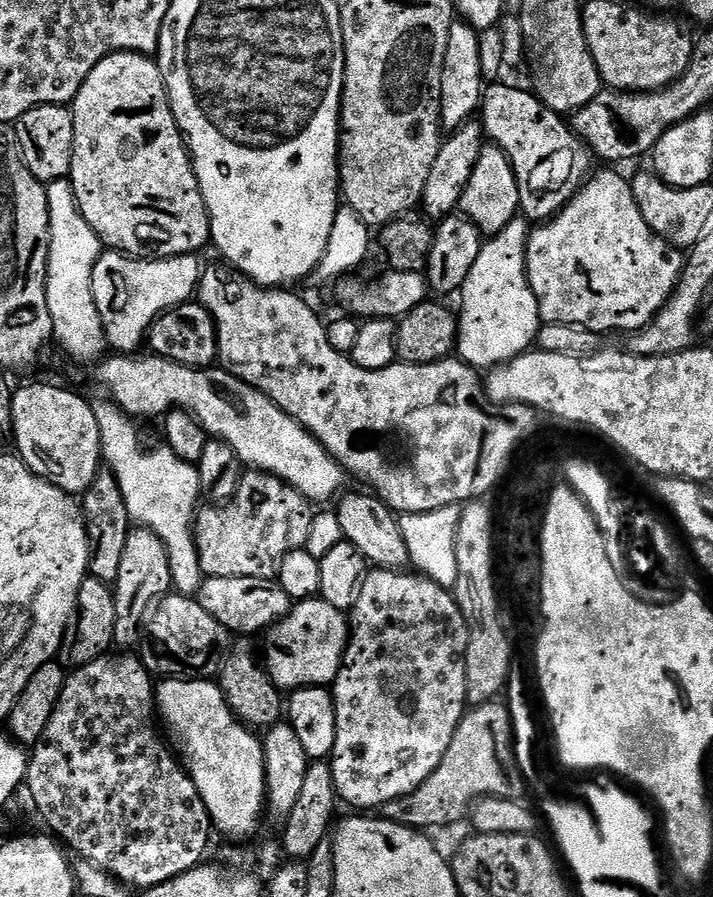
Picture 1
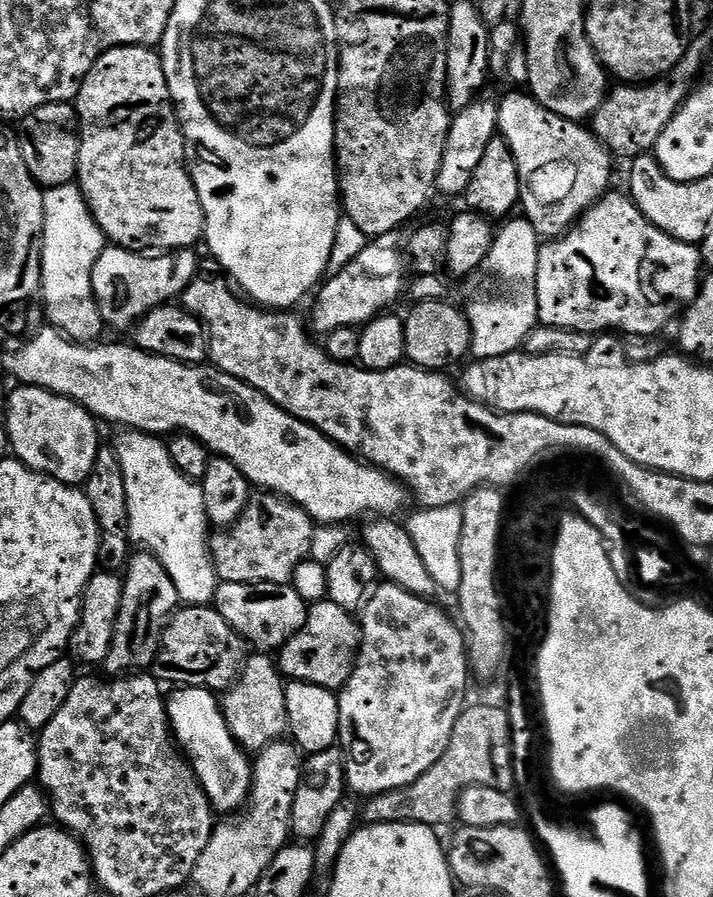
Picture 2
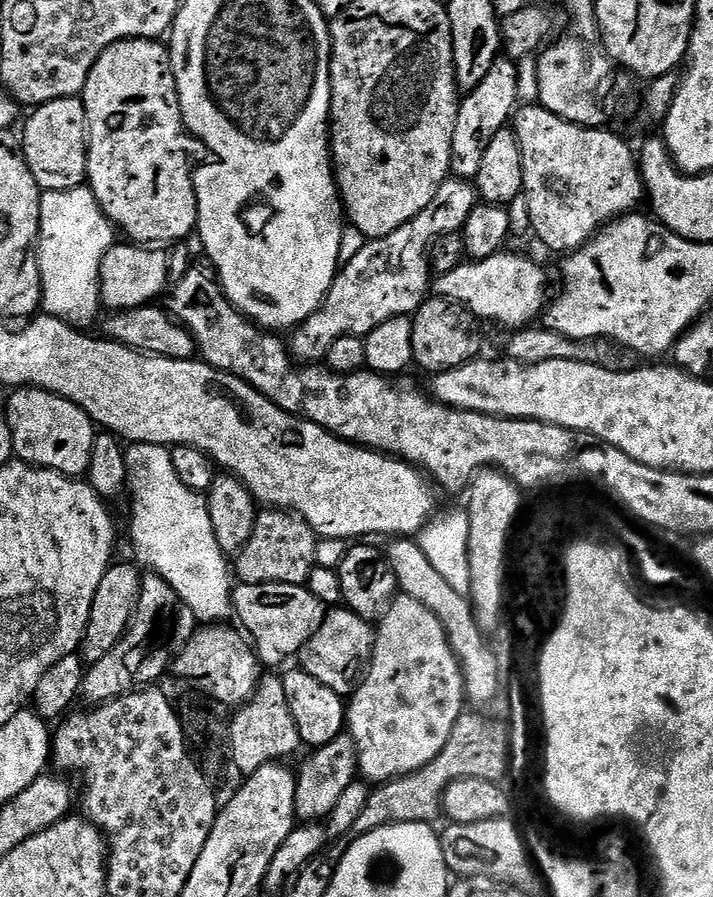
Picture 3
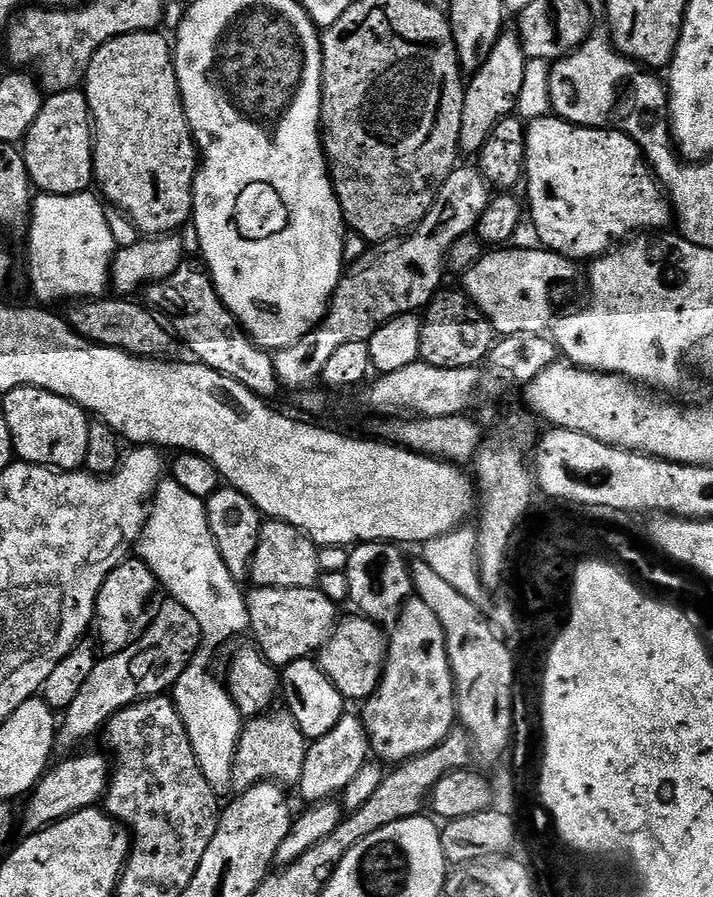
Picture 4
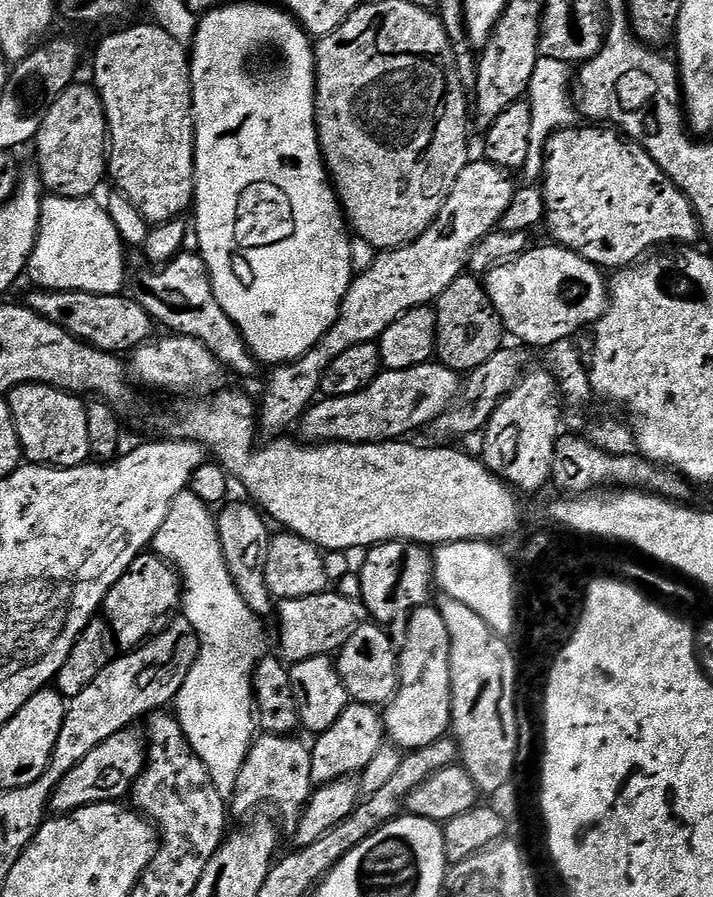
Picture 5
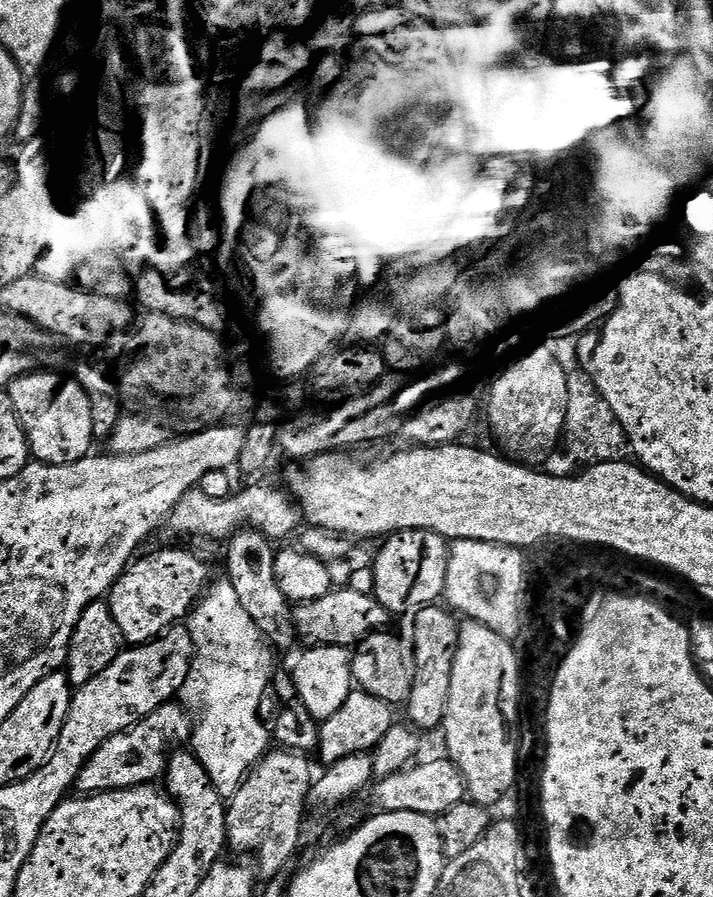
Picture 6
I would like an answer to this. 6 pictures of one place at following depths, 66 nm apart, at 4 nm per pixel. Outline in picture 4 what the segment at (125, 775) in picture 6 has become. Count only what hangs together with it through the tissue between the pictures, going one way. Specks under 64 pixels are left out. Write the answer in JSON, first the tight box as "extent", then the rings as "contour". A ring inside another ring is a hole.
{"extent":[22,752,110,836],"contour":[[[88,752],[85,756],[72,756],[61,764],[53,763],[27,797],[29,800],[24,808],[24,816],[22,812],[23,835],[33,836],[34,833],[57,824],[67,816],[73,816],[83,808],[97,807],[108,793],[110,779],[110,760],[107,755],[104,756]]]}

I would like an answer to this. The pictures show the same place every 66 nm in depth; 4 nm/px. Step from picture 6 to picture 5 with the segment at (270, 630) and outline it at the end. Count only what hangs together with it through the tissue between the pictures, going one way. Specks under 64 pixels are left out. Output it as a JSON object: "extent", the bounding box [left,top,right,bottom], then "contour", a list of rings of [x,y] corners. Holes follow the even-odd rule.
{"extent":[216,503,274,618],"contour":[[[225,503],[216,516],[216,529],[222,542],[222,554],[226,558],[230,578],[234,578],[234,586],[238,586],[238,594],[242,594],[246,606],[250,606],[250,610],[256,613],[257,617],[264,618],[264,615],[274,608],[274,597],[270,594],[264,577],[264,559],[270,543],[269,521],[255,503],[232,503]]]}

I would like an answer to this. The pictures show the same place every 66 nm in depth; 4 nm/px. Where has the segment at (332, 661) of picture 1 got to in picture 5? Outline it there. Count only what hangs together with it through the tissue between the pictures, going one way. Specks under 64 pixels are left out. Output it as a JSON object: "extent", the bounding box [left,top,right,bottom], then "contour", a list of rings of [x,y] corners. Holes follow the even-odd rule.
{"extent":[334,622,400,706],"contour":[[[365,622],[360,625],[359,628],[354,630],[354,634],[340,647],[340,651],[338,655],[335,657],[334,663],[336,669],[338,670],[338,674],[342,678],[342,682],[346,686],[346,690],[348,691],[348,698],[349,701],[355,702],[357,704],[370,704],[373,706],[384,706],[387,705],[389,700],[392,700],[396,696],[396,688],[400,684],[400,658],[398,655],[398,648],[397,645],[392,645],[392,640],[390,637],[387,636],[385,629],[381,627],[381,625],[375,622]]]}

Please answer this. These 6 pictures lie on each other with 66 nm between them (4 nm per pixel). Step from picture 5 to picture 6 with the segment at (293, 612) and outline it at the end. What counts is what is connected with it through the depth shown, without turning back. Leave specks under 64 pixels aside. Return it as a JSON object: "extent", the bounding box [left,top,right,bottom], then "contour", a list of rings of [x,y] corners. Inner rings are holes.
{"extent":[295,590,390,649],"contour":[[[333,590],[326,598],[310,604],[299,605],[295,609],[296,635],[308,646],[351,649],[369,634],[389,627],[390,613],[376,601],[375,595],[367,596],[351,590]]]}

